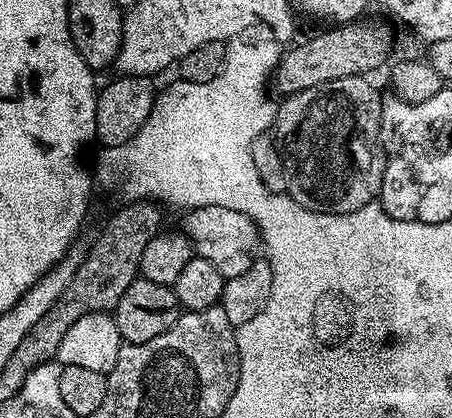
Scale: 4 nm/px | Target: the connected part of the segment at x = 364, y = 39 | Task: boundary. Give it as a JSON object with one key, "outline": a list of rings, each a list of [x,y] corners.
{"outline":[[[352,20],[338,28],[331,28],[335,30],[327,30],[324,34],[315,34],[312,38],[305,39],[300,46],[292,45],[287,48],[292,48],[292,50],[284,49],[273,71],[273,86],[275,82],[275,90],[279,96],[296,94],[305,88],[313,88],[317,84],[329,84],[329,80],[341,80],[345,76],[367,76],[370,75],[370,70],[377,69],[383,61],[386,63],[391,40],[390,32],[381,26],[373,26],[371,23],[363,21]]]}

